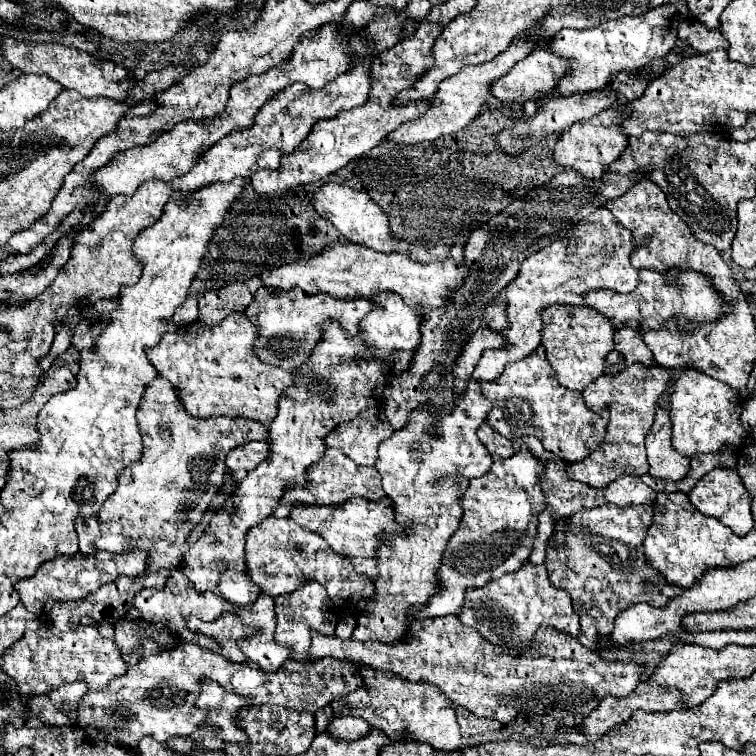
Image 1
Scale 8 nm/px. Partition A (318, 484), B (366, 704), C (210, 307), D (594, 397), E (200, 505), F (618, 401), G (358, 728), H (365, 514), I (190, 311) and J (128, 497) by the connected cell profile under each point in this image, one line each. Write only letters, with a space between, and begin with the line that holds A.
A
B
C
D F
E J
G
H
I

